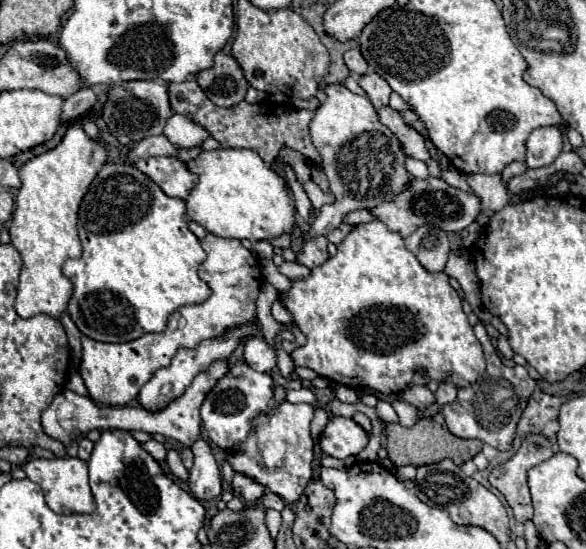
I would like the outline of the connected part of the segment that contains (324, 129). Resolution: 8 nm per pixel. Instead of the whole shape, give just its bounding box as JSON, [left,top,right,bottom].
[306,84,412,238]

